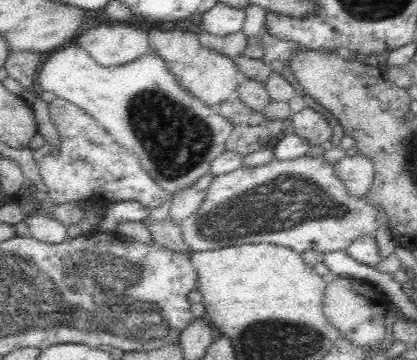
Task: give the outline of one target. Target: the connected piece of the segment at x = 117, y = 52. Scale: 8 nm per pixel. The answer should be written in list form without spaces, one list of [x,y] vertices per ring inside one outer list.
[[[118,22],[97,23],[72,39],[102,68],[125,66],[148,55],[146,26],[136,30]]]

